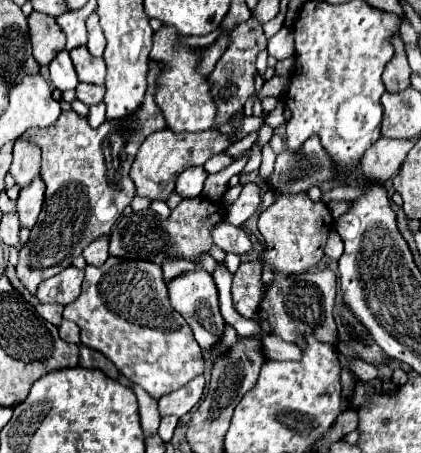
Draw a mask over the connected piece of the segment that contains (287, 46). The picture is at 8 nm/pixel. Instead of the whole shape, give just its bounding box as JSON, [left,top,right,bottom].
[268,26,294,60]

